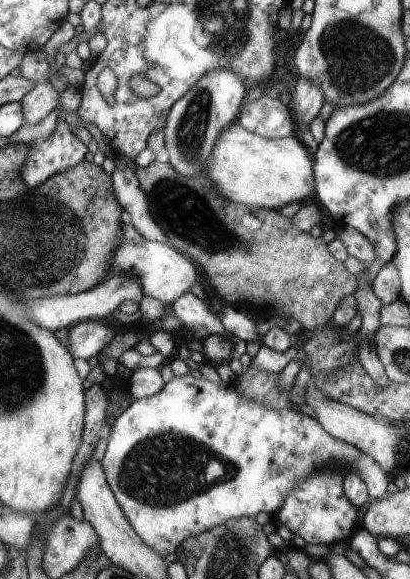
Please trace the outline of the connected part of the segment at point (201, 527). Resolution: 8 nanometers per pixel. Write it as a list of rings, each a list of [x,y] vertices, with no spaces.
[[[188,374],[183,377],[173,377],[173,380],[166,382],[164,388],[153,396],[133,400],[121,414],[114,418],[107,430],[107,449],[100,463],[105,472],[107,472],[108,485],[115,492],[124,514],[128,517],[128,521],[132,523],[136,533],[150,547],[153,547],[153,550],[156,550],[165,558],[171,552],[176,553],[176,550],[183,544],[186,538],[212,529],[222,522],[242,516],[255,517],[259,512],[267,512],[267,514],[273,517],[284,505],[288,494],[321,466],[335,466],[335,468],[345,472],[357,473],[364,480],[368,495],[371,498],[387,498],[390,495],[387,492],[389,478],[387,478],[387,473],[381,468],[381,465],[377,464],[374,458],[371,458],[368,454],[361,452],[356,446],[343,442],[341,439],[325,432],[325,429],[321,428],[319,423],[317,419],[297,412],[295,407],[271,410],[268,407],[264,407],[262,403],[251,401],[234,388],[234,382],[227,384],[222,381],[221,384],[215,384],[215,382],[203,377],[197,379]]]

